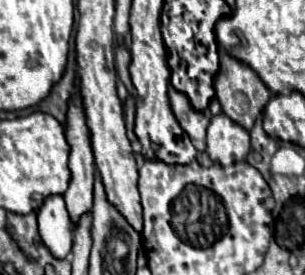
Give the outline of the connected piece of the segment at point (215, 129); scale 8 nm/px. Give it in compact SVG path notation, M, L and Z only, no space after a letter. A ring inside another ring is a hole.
M225 113L211 115L207 127L207 153L219 165L231 165L249 153L249 131Z

